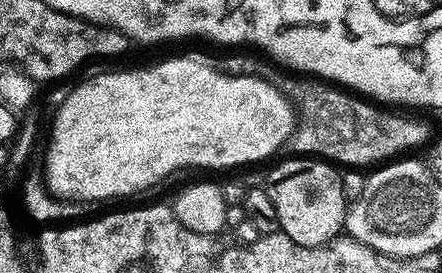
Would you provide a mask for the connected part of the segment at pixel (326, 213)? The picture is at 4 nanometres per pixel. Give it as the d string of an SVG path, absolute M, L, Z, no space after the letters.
M288 157L266 175L264 186L276 207L281 234L287 235L296 245L319 247L331 239L339 238L346 225L348 198L342 188L339 168L333 162L317 157Z

